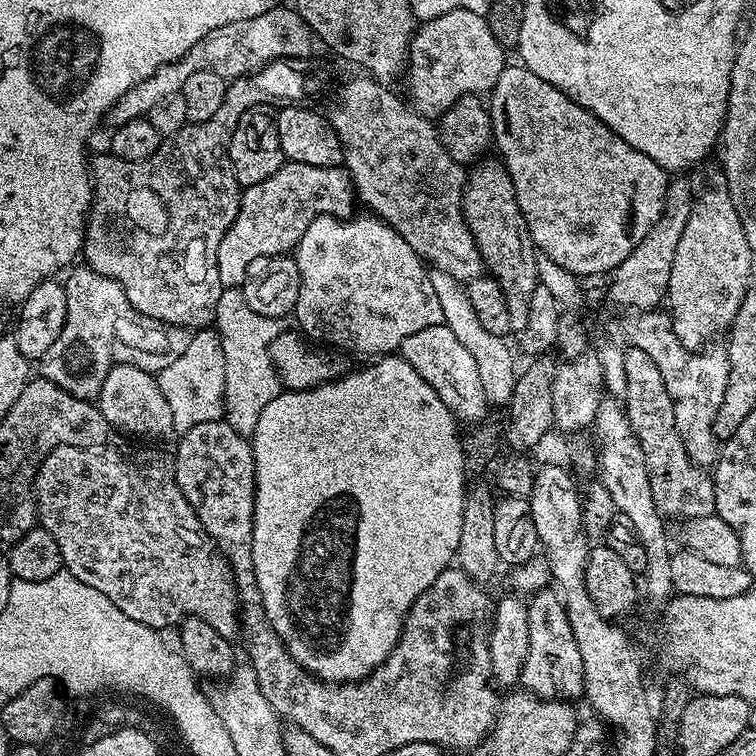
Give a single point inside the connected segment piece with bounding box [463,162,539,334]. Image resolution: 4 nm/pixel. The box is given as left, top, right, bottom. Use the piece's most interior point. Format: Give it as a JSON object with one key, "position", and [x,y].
{"position":[490,209]}

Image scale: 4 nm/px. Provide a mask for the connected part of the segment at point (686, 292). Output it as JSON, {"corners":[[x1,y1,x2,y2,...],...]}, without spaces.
{"corners":[[719,187,708,188,701,196,699,193,690,218,686,218,686,230,682,230,682,238,678,238,674,266,670,266,666,311,672,318,678,342,693,350,711,345,719,332,720,335,727,333,753,279,754,249,746,242,732,195,727,187]]}

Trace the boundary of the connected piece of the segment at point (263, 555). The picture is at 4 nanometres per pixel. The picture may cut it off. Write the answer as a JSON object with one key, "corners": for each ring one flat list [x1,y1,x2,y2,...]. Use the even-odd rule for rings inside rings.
{"corners":[[398,354,381,356,368,363,372,364,358,369,357,372,349,371,347,374,339,376,337,380,332,380,328,384,320,384,317,388,307,388,297,392,281,390,272,401,267,403,262,414,258,415,258,424,250,435,252,457,254,458,254,482,256,483,252,553,254,554,254,578,258,578,258,590,262,590,262,606,266,610,266,618,270,618,270,626,274,626,274,634,278,634,282,638,282,642,294,658,294,662,298,662,298,666,302,666,319,680,328,681,329,684,359,682,364,677,370,676,380,664,387,661,390,653,395,650,396,643,400,641,400,631,404,629,404,619,409,606,431,586,434,578,438,578,438,574,442,574,453,563,458,550,458,534,462,530,462,502,466,491,466,479,463,470,462,446,460,445,461,433,456,432,456,428,458,429,457,420,450,414,446,402,442,402,442,398,438,398,438,394,434,394,434,390,430,390,430,386,426,386,422,374,418,374,418,370,414,370,414,366,410,366,410,362,406,362]]}

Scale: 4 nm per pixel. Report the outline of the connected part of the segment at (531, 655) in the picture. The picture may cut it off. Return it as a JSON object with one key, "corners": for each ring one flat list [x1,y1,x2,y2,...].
{"corners":[[541,590,528,600,530,614,530,646,526,650,526,662,522,666,520,684,527,691,543,700,575,701,584,694,584,670,582,654,574,642,574,630,570,630,570,618,566,618,564,601,556,590]]}

